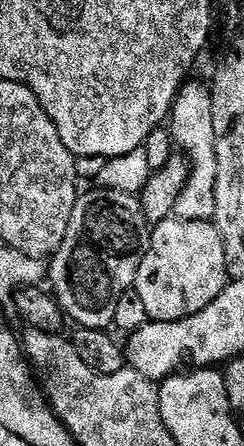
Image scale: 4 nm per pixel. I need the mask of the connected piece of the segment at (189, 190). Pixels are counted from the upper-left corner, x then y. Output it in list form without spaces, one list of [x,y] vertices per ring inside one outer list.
[[[191,79],[183,84],[172,109],[172,135],[174,143],[190,161],[190,177],[184,194],[176,198],[174,216],[180,220],[213,221],[216,214],[216,130],[212,130],[212,97],[205,83]]]

